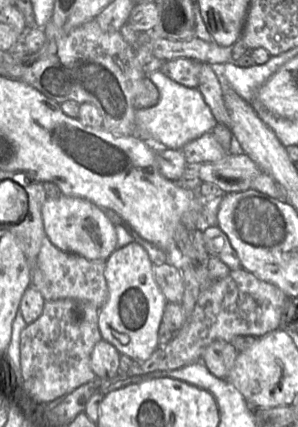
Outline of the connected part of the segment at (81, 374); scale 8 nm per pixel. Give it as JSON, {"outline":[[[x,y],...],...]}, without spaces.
{"outline":[[[64,298],[45,301],[37,320],[20,334],[21,397],[22,405],[48,404],[97,376],[91,370],[93,348],[102,337],[98,328],[99,308],[87,300]]]}

